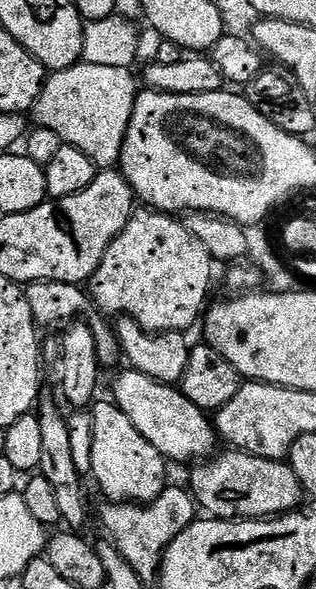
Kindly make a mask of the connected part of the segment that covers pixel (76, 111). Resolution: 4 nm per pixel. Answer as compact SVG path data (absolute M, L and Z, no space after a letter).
M79 61L74 66L55 71L49 76L32 112L33 121L44 129L52 129L67 147L80 149L99 169L114 169L122 158L122 146L132 121L132 109L138 100L140 83L134 80L131 68L92 65Z

